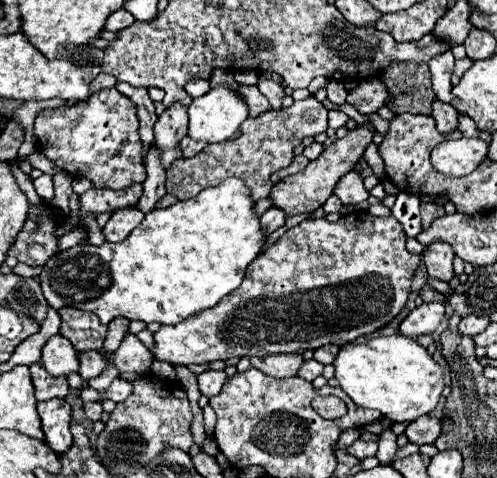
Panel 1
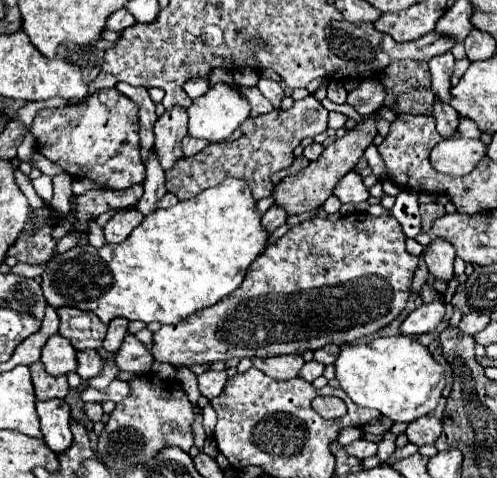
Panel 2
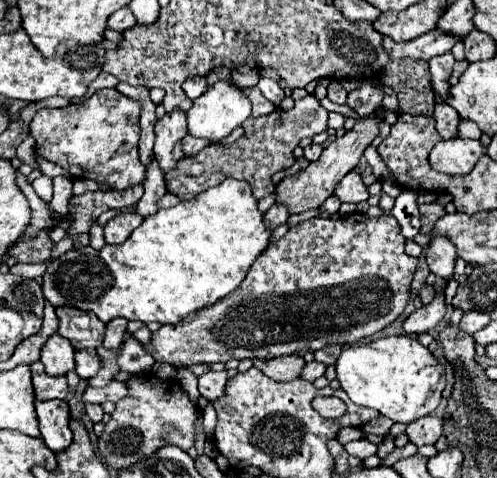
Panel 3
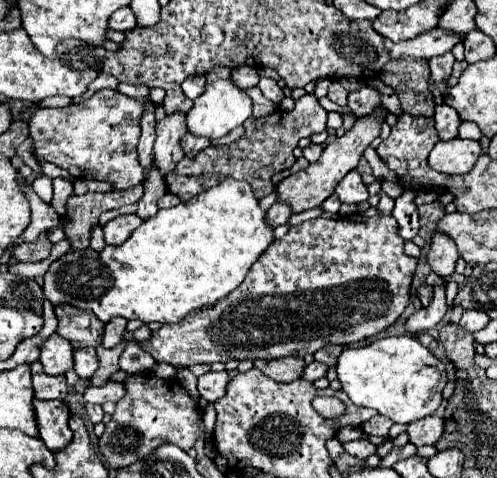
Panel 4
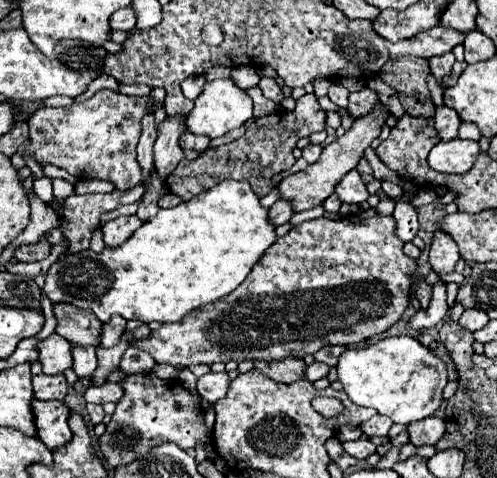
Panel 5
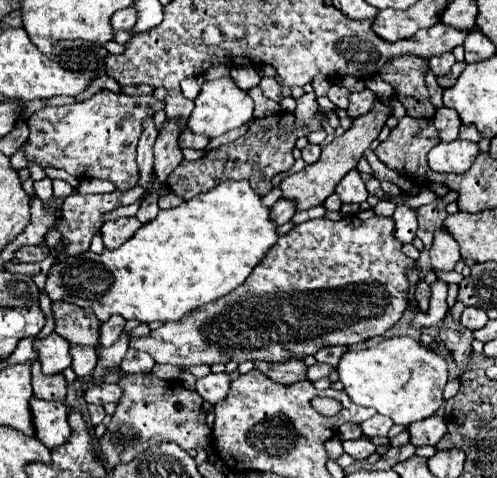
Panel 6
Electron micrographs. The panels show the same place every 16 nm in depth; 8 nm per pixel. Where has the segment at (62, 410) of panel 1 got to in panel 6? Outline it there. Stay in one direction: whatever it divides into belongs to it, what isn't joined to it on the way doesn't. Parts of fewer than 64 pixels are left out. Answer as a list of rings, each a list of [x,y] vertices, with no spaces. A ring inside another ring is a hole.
[[[30,400],[36,436],[44,442],[46,448],[54,450],[68,442],[70,426],[68,426],[68,406],[64,402],[44,402]]]

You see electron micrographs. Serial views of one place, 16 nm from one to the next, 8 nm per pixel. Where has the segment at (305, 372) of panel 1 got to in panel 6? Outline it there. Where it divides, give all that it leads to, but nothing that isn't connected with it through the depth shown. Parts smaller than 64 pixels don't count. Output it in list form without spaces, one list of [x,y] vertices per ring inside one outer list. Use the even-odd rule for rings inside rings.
[[[316,362],[316,364],[308,366],[308,370],[306,370],[306,378],[308,378],[310,382],[316,382],[316,380],[320,380],[320,378],[328,378],[330,370],[332,370],[330,364],[320,364],[320,362]]]

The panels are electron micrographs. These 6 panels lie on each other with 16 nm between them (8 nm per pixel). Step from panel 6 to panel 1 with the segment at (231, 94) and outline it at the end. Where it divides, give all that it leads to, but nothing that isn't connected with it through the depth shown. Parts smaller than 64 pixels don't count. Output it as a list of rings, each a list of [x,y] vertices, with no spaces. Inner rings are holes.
[[[216,86],[188,106],[188,138],[202,142],[226,142],[248,118],[246,102],[232,90]]]

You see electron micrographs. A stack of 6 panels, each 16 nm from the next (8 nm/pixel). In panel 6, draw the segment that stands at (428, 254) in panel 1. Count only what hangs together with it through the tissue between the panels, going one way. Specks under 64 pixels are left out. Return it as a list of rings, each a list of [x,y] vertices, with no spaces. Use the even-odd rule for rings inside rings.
[[[442,228],[436,230],[434,244],[430,248],[432,268],[440,272],[452,272],[458,260],[460,260],[460,252],[456,248],[456,240],[452,240],[452,236],[448,236],[448,232],[444,232]]]

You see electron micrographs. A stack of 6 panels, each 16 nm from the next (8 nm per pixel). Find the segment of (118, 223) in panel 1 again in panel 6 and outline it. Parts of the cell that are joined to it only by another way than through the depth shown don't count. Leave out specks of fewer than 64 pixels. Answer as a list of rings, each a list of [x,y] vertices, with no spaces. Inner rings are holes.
[[[136,216],[118,218],[118,220],[112,220],[112,222],[106,222],[106,224],[102,226],[104,246],[106,246],[106,248],[118,248],[118,246],[124,244],[140,226],[142,226],[142,222],[140,222]]]

